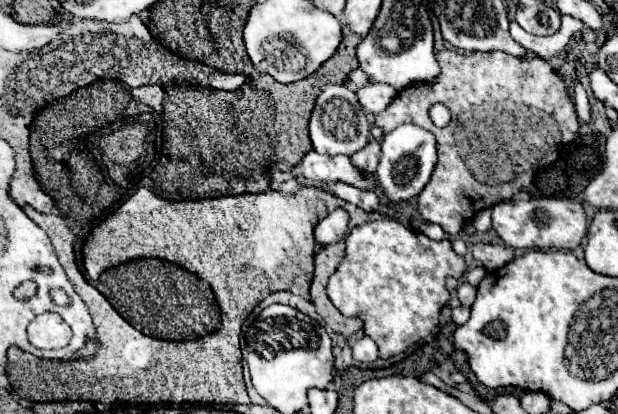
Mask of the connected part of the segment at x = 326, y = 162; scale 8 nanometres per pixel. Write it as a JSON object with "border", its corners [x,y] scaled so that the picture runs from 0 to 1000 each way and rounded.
{"border":[[[498,365],[489,389],[489,423],[498,437],[511,442],[544,442],[557,437],[563,447],[576,447],[583,457],[605,457],[605,442],[599,428],[586,423],[573,408],[566,384],[560,374],[518,374],[511,365]]]}

